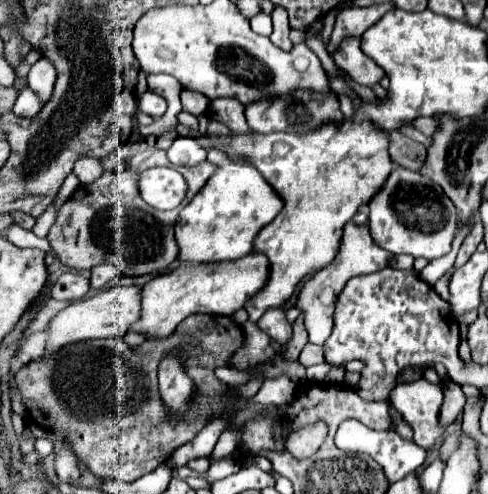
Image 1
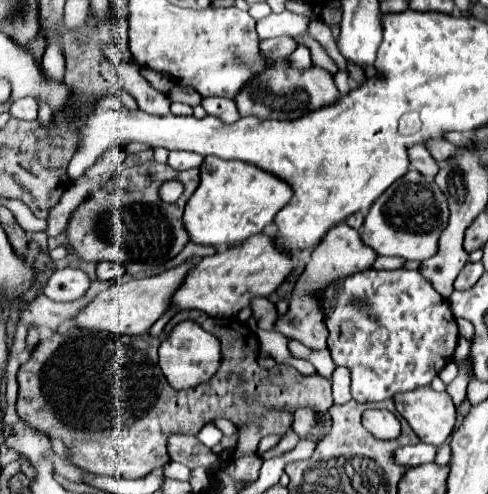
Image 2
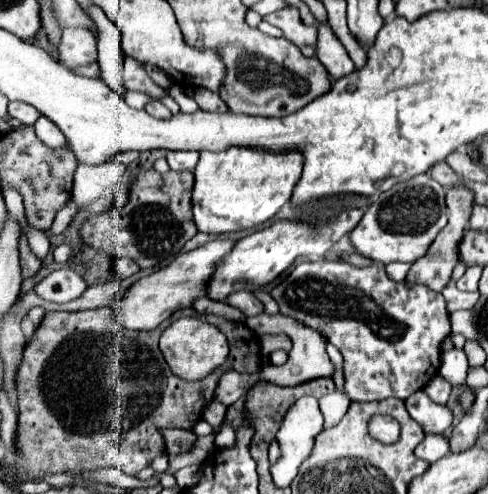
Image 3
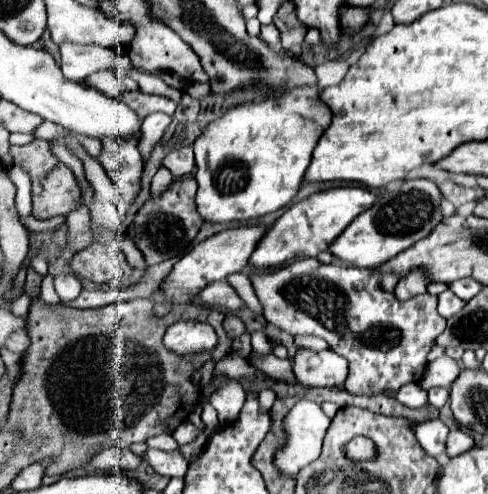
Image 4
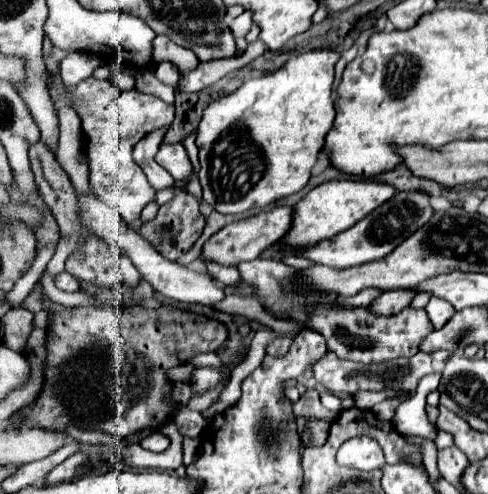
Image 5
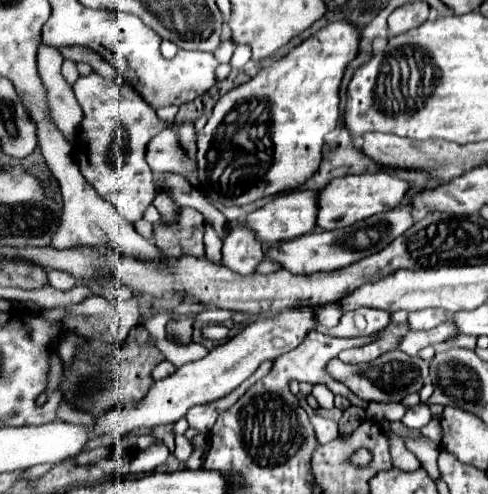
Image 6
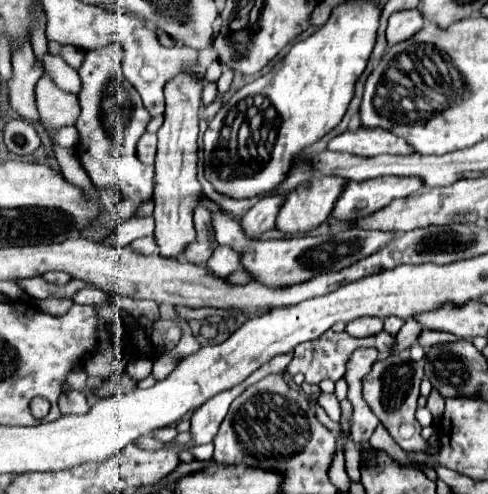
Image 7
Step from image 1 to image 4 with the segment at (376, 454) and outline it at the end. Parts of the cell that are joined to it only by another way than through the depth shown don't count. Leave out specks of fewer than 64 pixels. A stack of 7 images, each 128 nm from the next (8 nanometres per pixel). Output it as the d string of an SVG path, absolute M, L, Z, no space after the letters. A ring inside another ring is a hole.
M424 422L424 424L414 424L412 430L416 432L416 440L420 446L430 454L430 456L440 456L444 452L444 442L448 436L448 428L444 422Z

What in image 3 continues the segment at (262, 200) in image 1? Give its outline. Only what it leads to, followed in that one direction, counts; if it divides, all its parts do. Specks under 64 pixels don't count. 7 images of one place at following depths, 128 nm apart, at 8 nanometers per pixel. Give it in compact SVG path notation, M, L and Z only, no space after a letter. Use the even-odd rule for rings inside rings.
M232 146L220 152L200 152L194 170L194 222L200 232L226 234L258 226L270 220L292 196L294 184L302 174L300 150L268 152L262 148Z

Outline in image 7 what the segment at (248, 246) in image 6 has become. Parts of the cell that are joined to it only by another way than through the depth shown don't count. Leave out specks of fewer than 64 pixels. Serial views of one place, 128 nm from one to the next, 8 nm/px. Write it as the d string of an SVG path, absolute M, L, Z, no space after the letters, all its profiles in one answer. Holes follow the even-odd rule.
M266 194L262 200L244 214L242 228L248 236L260 238L266 230L272 230L276 226L276 216L286 200L286 194ZM218 246L206 266L212 270L214 276L224 278L230 272L240 268L240 256L232 248L228 248L228 246Z

